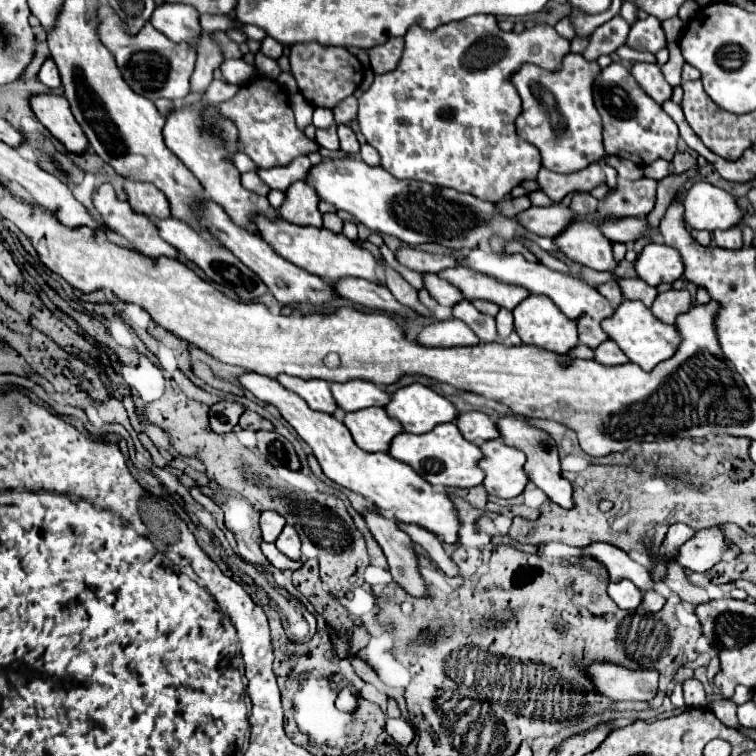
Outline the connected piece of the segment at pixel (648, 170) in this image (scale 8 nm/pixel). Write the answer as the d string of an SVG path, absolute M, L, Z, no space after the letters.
M664 160L644 166L644 176L652 176L652 178L662 180L662 178L664 178L664 176L668 176L668 174L670 174L670 164L668 164L668 162L664 162Z

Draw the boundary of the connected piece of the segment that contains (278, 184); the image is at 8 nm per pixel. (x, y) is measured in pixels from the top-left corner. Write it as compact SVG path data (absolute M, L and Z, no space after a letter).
M300 156L300 158L296 158L296 160L294 160L292 164L288 164L288 166L276 166L276 168L268 168L268 170L258 168L256 174L258 174L270 188L276 188L276 190L282 190L282 192L284 192L292 182L304 180L304 174L306 174L308 166L312 166L310 160L308 160L308 156Z

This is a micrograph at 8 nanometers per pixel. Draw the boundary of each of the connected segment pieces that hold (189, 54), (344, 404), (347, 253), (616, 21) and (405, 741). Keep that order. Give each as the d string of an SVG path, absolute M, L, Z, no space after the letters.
M110 4L98 6L98 36L100 42L112 52L122 78L136 94L142 94L148 100L168 98L178 102L190 92L188 86L196 62L196 52L188 44L172 42L164 34L156 32L150 22L146 22L138 34L128 34L128 24L120 20Z
M350 380L344 384L332 384L330 392L336 400L336 406L344 412L362 410L368 406L384 406L384 402L388 402L388 394L372 382Z
M254 218L260 230L260 236L284 258L288 258L292 264L300 266L302 270L308 270L310 274L316 274L324 278L326 282L336 284L342 278L354 276L354 278L364 278L376 284L384 284L384 280L378 278L378 260L374 258L372 252L356 246L350 242L344 234L336 234L328 228L316 228L316 226L296 226L290 222L284 222L284 218L276 218L270 222L268 218Z
M616 14L612 20L608 20L606 24L598 26L590 38L588 48L584 50L584 56L588 60L596 60L602 54L612 54L618 46L622 46L626 42L630 26L626 24L626 20Z
M398 718L398 720L386 720L386 732L400 744L400 746L408 746L414 738L414 730L412 726L404 720L404 718Z

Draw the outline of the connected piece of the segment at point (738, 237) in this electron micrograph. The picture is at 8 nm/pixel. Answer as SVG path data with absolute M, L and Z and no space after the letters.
M738 226L714 232L714 244L720 248L742 248L742 232Z

